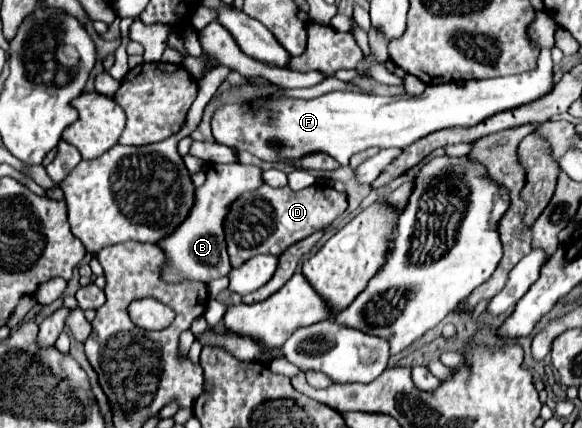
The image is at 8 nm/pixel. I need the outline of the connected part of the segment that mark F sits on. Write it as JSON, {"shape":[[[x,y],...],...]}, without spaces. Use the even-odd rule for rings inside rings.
{"shape":[[[542,48],[538,68],[528,74],[468,80],[464,86],[432,84],[426,86],[426,90],[418,96],[368,96],[336,90],[312,100],[276,96],[258,104],[255,110],[252,109],[254,99],[224,104],[218,106],[212,116],[212,134],[218,144],[246,150],[270,164],[288,164],[290,160],[300,160],[308,154],[322,152],[344,166],[348,165],[352,154],[362,152],[370,146],[404,148],[442,128],[480,124],[498,112],[540,98],[548,88],[552,88],[552,84],[550,48]],[[274,144],[278,148],[272,148]]]}

